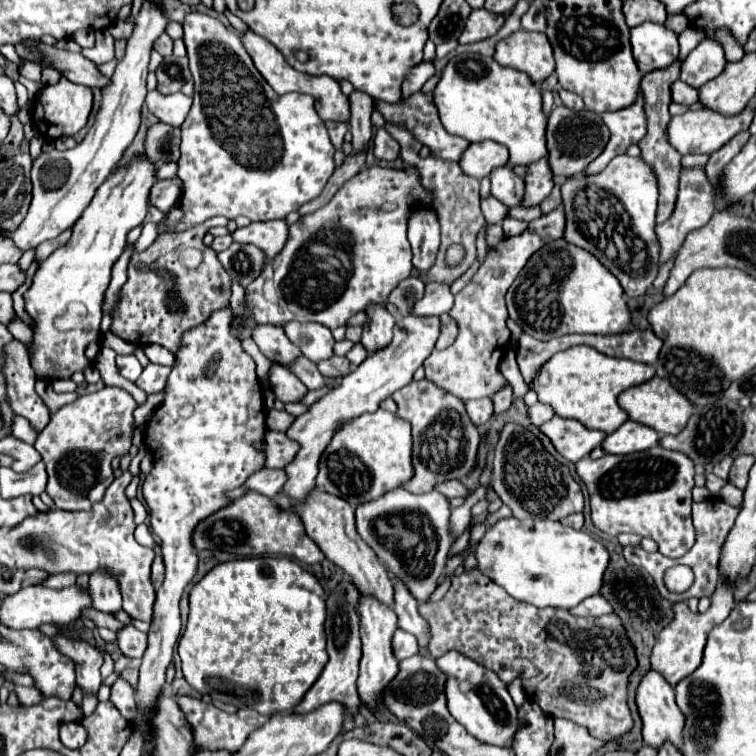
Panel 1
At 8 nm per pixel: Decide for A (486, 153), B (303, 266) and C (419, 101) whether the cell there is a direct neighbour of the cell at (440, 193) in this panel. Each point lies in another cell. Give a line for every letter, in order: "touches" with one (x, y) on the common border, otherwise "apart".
A: touches (467, 174)
B: touches (422, 185)
C: touches (411, 132)

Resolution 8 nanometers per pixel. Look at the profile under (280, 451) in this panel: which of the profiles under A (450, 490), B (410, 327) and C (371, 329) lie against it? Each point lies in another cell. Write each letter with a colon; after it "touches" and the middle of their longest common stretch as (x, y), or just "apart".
A: apart
B: touches (297, 448)
C: apart

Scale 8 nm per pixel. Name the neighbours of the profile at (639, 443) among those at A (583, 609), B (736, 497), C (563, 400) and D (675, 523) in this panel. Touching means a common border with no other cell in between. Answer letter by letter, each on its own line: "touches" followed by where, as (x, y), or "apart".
A: apart
B: apart
C: touches (618, 427)
D: touches (632, 452)

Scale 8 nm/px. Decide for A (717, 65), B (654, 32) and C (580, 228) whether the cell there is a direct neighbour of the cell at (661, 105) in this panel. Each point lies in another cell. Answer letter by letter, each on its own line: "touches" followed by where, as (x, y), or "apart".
A: touches (680, 70)
B: touches (660, 68)
C: touches (656, 183)

